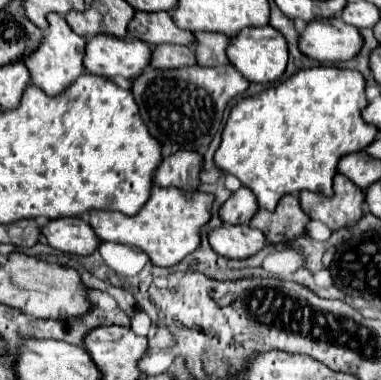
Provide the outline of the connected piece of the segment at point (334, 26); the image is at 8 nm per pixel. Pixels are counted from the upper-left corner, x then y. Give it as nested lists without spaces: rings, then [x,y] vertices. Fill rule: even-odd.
[[[340,16],[322,22],[310,22],[302,32],[302,52],[322,64],[346,62],[358,56],[364,38],[358,28],[346,24]]]

